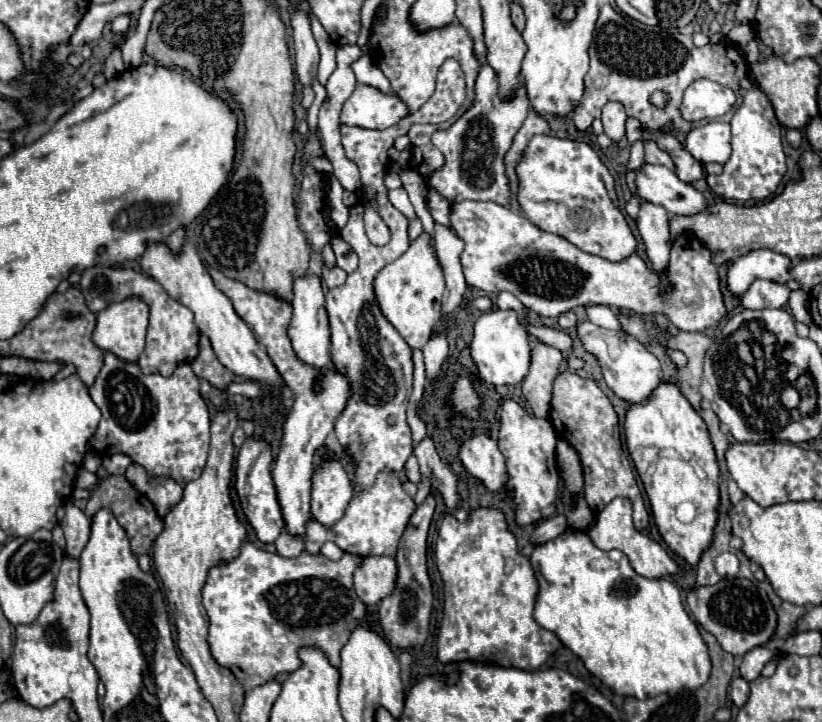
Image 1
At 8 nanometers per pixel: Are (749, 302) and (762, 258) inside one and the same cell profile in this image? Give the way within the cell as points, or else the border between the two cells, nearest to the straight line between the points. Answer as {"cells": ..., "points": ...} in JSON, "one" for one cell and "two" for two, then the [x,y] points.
{"cells":"two","points":[[741,298],[747,294],[749,287],[757,279],[783,284],[792,292]]}

